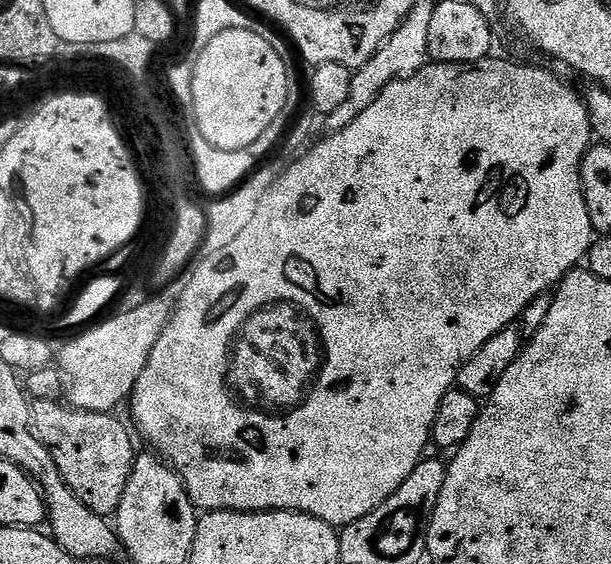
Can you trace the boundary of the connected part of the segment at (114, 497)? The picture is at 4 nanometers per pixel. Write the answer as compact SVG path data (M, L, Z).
M61 400L34 401L30 411L34 434L53 452L56 467L68 487L93 513L105 518L117 514L120 499L124 499L124 487L128 487L128 479L134 474L136 456L125 423L116 418L114 413L75 409Z

